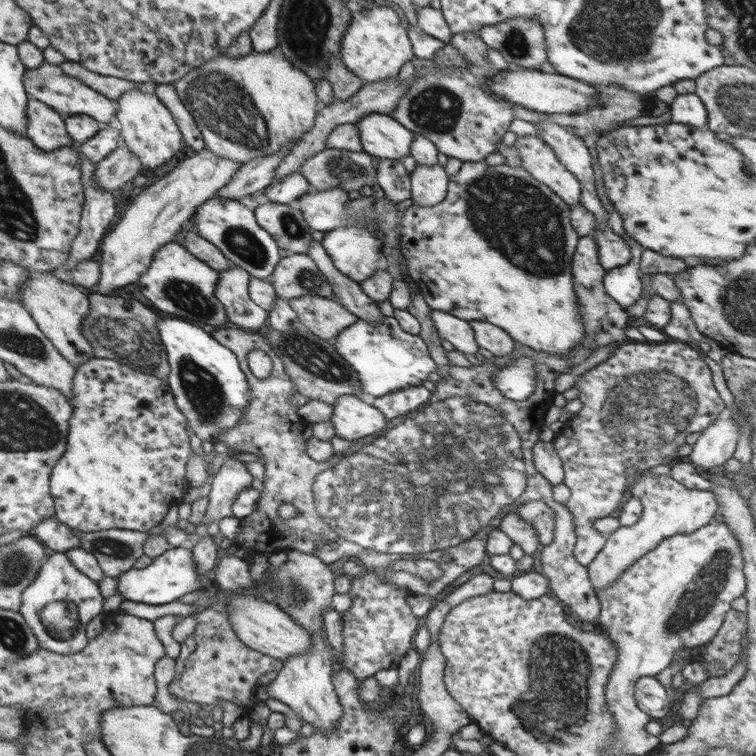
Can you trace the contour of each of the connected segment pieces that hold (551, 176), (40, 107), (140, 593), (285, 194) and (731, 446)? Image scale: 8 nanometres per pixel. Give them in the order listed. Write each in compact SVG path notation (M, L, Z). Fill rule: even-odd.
M538 135L517 136L514 147L520 153L522 168L542 182L568 206L581 204L581 185L556 157L554 149Z
M30 99L27 104L27 137L42 150L72 147L73 140L66 130L64 116L39 99Z
M188 545L180 547L166 547L165 552L143 569L132 568L116 578L117 590L124 600L144 602L144 604L168 604L184 594L200 592L202 587L202 575L196 571L192 551Z
M302 173L288 174L280 182L270 182L270 186L264 189L265 200L272 203L288 204L300 199L313 187Z
M716 420L709 428L702 431L699 440L694 444L693 452L686 458L702 473L721 469L728 460L733 458L740 428L734 420Z

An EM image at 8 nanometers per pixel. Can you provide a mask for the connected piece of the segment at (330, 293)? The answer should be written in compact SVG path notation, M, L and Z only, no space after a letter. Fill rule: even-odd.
M294 253L280 258L269 281L278 296L285 300L312 294L340 302L325 274L308 254Z

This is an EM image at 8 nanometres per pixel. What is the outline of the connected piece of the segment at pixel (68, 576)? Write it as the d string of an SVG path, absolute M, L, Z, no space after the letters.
M51 552L51 556L44 562L40 569L39 576L32 584L28 585L23 593L23 604L19 610L20 614L27 619L28 626L34 631L39 639L40 649L48 649L60 654L80 654L87 646L89 639L85 636L85 627L94 616L104 610L104 598L100 593L98 583L88 578L75 563L70 555L64 552Z

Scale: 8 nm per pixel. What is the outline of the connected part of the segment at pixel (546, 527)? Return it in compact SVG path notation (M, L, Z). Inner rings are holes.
M532 500L517 508L516 513L536 528L539 542L546 547L554 539L555 513L540 500Z

